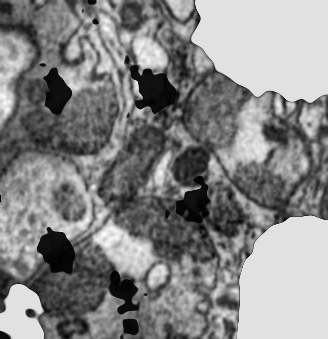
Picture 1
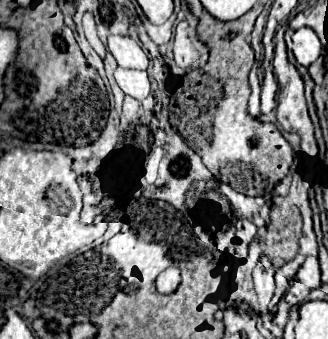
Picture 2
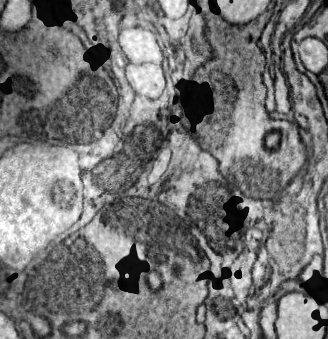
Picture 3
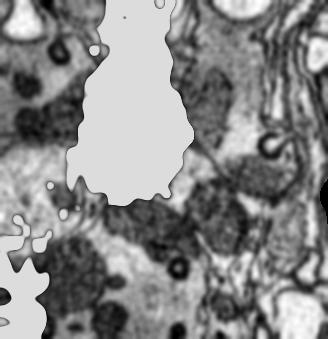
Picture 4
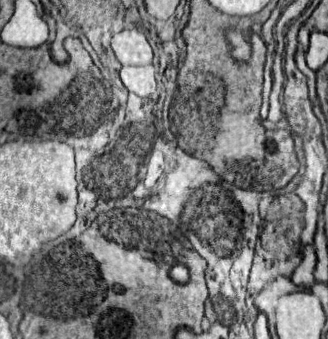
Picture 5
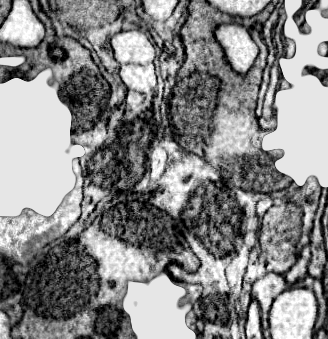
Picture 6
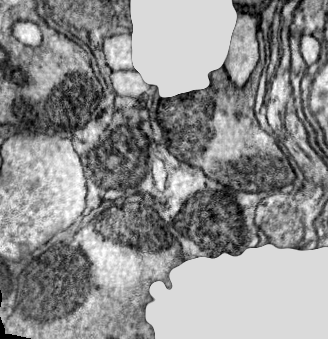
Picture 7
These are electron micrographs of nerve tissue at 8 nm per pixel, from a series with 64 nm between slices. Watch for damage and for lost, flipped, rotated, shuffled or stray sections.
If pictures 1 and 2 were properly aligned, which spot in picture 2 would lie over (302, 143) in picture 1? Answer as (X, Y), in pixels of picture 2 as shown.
(285, 138)

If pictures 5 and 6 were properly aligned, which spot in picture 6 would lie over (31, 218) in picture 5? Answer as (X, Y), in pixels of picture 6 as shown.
(36, 220)

